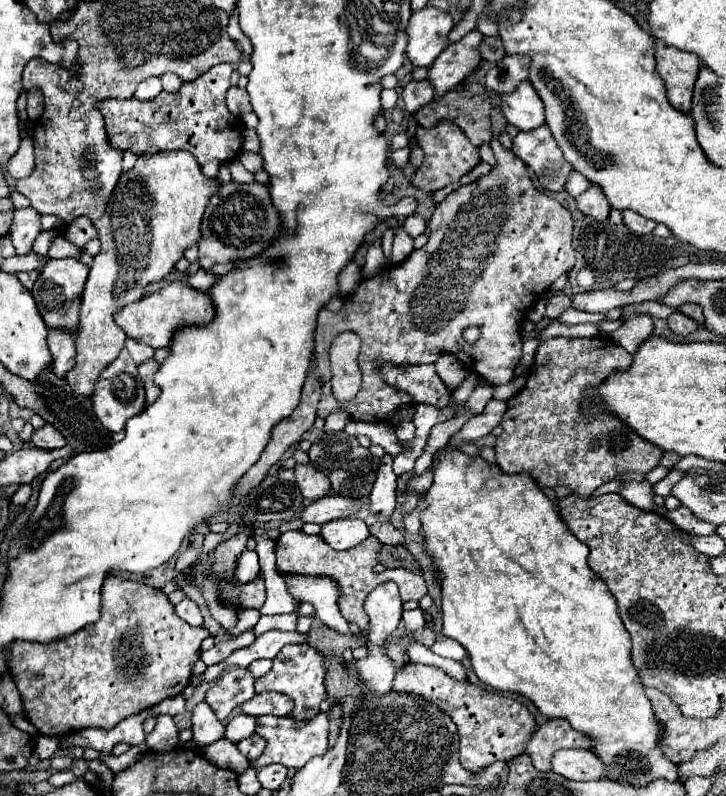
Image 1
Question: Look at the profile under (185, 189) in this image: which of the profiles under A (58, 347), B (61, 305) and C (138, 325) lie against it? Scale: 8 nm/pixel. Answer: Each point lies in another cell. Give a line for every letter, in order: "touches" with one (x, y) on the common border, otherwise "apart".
A: touches (75, 357)
B: touches (80, 301)
C: touches (120, 309)

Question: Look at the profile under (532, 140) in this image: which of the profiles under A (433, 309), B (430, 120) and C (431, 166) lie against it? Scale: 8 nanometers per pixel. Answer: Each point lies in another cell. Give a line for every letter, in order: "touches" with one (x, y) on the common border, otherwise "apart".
A: touches (522, 161)
B: apart
C: apart

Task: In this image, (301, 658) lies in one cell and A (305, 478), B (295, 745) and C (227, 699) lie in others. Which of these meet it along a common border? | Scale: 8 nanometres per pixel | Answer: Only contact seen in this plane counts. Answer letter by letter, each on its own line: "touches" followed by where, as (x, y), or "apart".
A: apart
B: touches (304, 720)
C: touches (254, 686)

